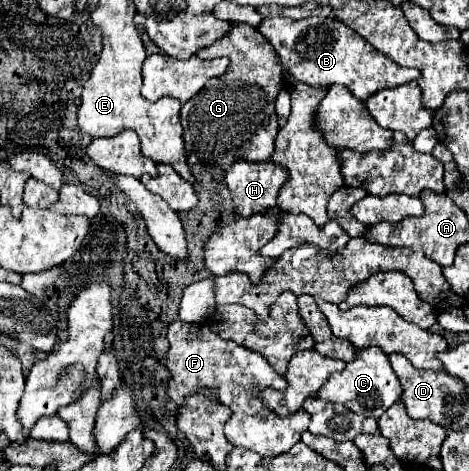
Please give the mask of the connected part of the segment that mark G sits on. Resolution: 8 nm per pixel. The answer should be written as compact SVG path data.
M233 23L233 29L229 35L221 37L221 41L215 41L213 45L201 49L197 53L199 57L221 57L227 55L231 59L227 71L223 77L207 81L207 85L189 101L181 107L181 123L183 123L183 135L185 135L185 145L187 145L187 157L189 165L203 163L205 167L221 167L227 171L237 159L247 159L247 161L267 161L273 155L273 143L275 135L279 131L279 119L275 113L275 99L279 91L283 89L283 73L281 73L281 61L275 53L275 49L265 41L265 37L255 29L245 23Z

